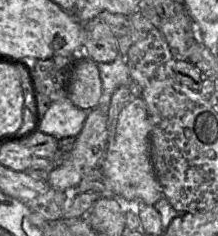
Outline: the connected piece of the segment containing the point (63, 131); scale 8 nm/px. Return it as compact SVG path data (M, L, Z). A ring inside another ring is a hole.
M69 96L62 97L51 103L41 120L39 131L53 135L58 140L77 137L91 110L77 107Z

